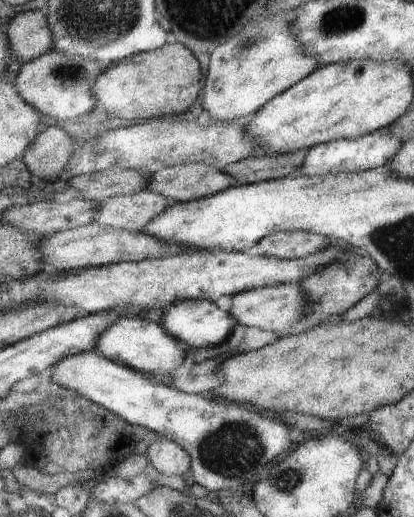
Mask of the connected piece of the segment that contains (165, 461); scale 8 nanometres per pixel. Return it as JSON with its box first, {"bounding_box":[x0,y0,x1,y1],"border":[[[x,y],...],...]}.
{"bounding_box":[148,436,192,476],"border":[[[167,436],[155,442],[148,451],[149,464],[165,476],[185,475],[192,466],[192,457],[176,441]]]}

